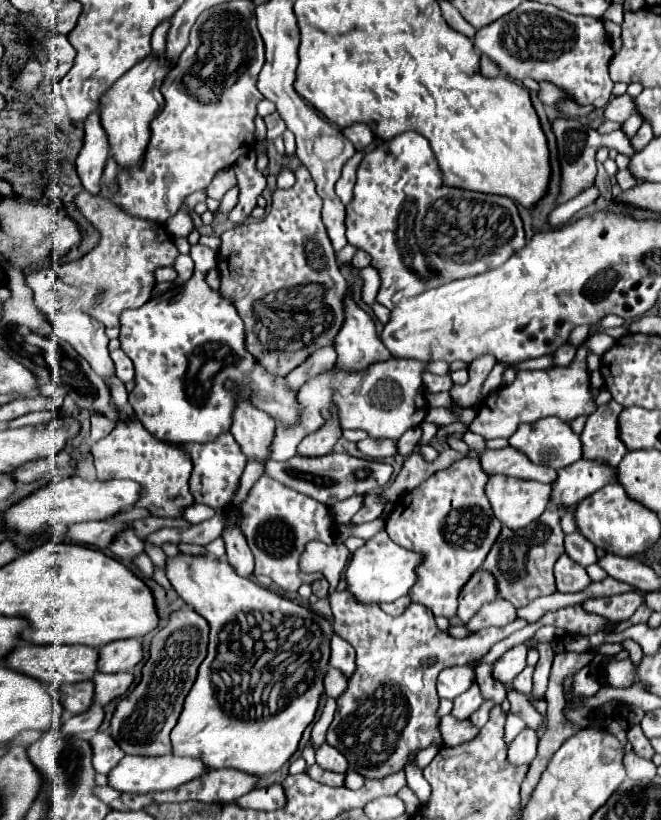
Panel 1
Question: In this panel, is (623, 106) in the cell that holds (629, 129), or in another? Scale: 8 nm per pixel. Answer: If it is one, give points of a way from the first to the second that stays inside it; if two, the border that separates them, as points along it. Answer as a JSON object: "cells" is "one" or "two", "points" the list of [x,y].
{"cells":"two","points":[[622,124],[624,124],[634,114],[634,111],[636,111]]}

